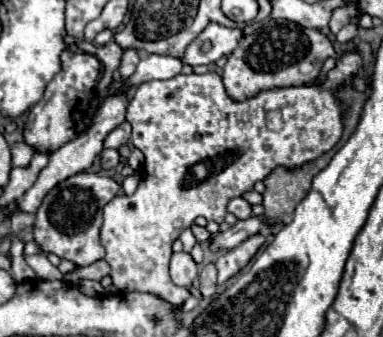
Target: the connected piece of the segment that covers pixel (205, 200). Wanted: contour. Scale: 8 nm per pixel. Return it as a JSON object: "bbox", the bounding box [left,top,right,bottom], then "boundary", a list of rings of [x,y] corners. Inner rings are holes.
{"bbox":[100,52,362,308],"boundary":[[[346,52],[338,58],[336,66],[322,76],[320,84],[310,86],[288,86],[262,90],[246,100],[232,100],[226,90],[222,76],[216,72],[206,74],[178,74],[168,80],[150,80],[136,88],[132,100],[128,102],[126,120],[132,124],[132,144],[144,154],[144,172],[140,184],[132,196],[116,196],[104,208],[104,224],[100,230],[102,246],[106,248],[104,260],[110,264],[114,286],[120,292],[148,292],[172,306],[180,308],[190,296],[188,288],[176,286],[168,274],[170,246],[180,236],[182,230],[190,228],[198,216],[224,222],[226,206],[232,198],[244,196],[254,190],[256,182],[266,180],[266,176],[284,166],[286,170],[300,168],[332,150],[342,136],[342,106],[338,102],[338,92],[344,86],[352,86],[360,70],[362,58],[358,52]],[[278,110],[282,116],[282,128],[270,130],[266,124],[266,112]]]}

